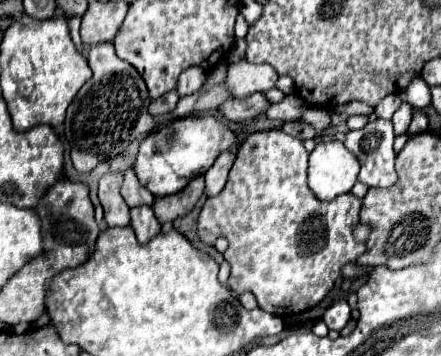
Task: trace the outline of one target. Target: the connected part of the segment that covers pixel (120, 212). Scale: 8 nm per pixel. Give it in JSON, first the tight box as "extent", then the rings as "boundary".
{"extent":[99,171,129,227],"boundary":[[[111,171],[99,179],[99,201],[105,211],[105,221],[109,227],[127,227],[129,225],[129,207],[123,201],[119,189],[123,183],[121,171]]]}

